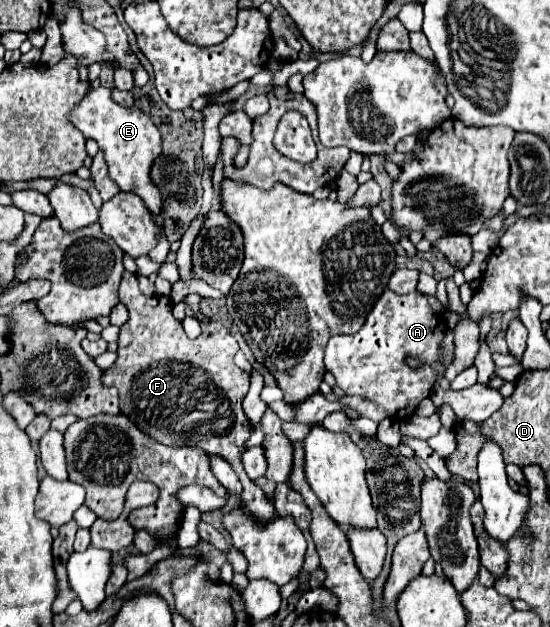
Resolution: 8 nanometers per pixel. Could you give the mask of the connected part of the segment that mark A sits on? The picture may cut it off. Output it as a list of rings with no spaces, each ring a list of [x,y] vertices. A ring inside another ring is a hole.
[[[384,290],[384,294],[378,298],[374,310],[368,314],[364,326],[356,334],[332,336],[328,340],[324,362],[326,362],[328,372],[334,374],[336,384],[342,388],[344,394],[362,396],[362,398],[382,406],[390,418],[406,420],[414,414],[416,406],[430,394],[430,390],[434,386],[432,362],[438,358],[438,346],[444,336],[444,330],[446,330],[446,324],[444,324],[442,316],[436,316],[430,310],[426,298],[420,292],[410,292],[410,294],[400,296],[390,290]],[[408,356],[416,358],[420,362],[420,366],[418,368],[408,366],[408,362],[406,362]]]

